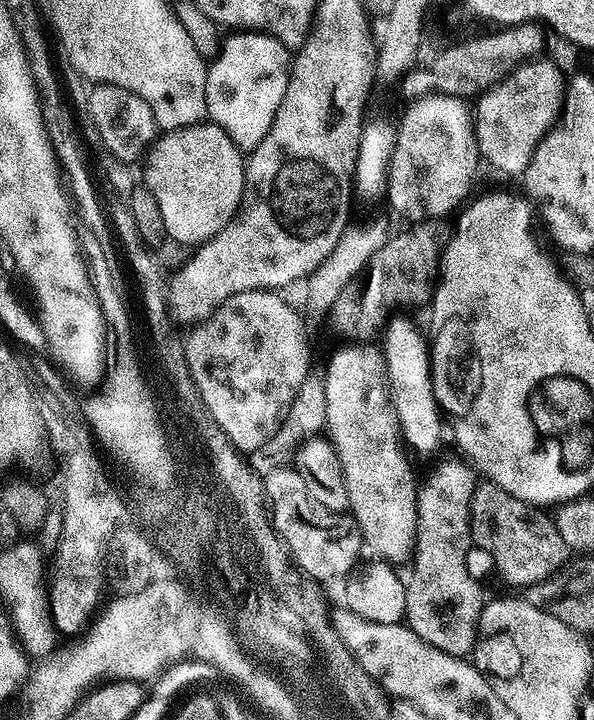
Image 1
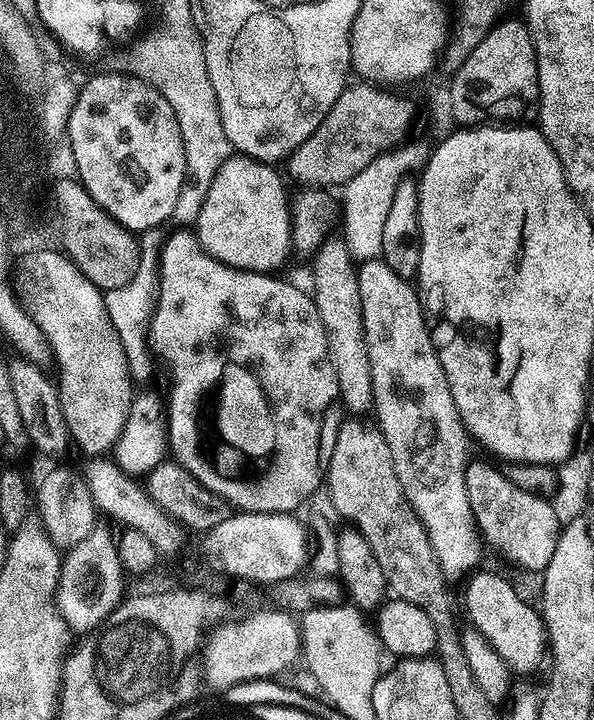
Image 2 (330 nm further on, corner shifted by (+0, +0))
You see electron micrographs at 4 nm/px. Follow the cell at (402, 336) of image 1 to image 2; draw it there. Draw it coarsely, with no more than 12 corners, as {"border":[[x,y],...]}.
{"border":[[356,277],[374,420],[445,577],[479,565],[470,437],[421,293]]}

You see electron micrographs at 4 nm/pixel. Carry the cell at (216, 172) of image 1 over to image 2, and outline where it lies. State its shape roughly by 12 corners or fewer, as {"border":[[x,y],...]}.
{"border":[[233,154],[194,225],[201,248],[247,272],[293,255],[285,181]]}

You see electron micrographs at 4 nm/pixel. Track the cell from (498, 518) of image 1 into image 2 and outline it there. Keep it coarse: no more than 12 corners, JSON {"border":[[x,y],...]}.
{"border":[[484,460],[464,467],[475,527],[506,559],[543,573],[561,522]]}

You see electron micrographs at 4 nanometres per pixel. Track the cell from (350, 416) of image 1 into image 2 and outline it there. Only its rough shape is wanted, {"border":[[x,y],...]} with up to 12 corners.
{"border":[[321,241],[311,295],[349,413],[372,408],[357,261]]}

